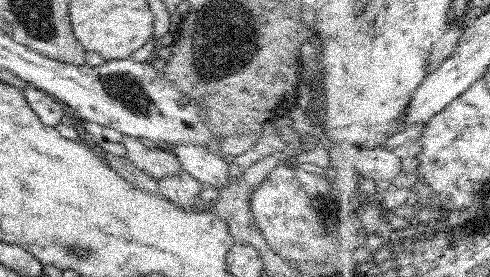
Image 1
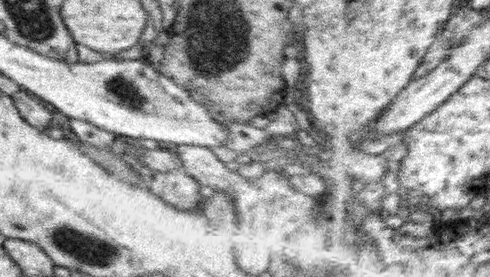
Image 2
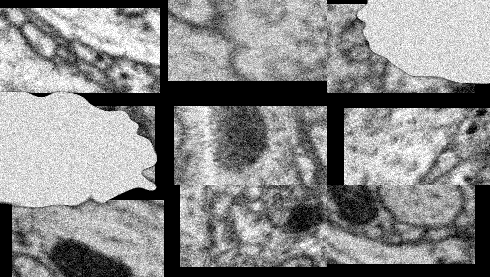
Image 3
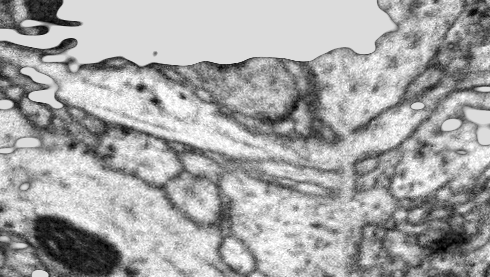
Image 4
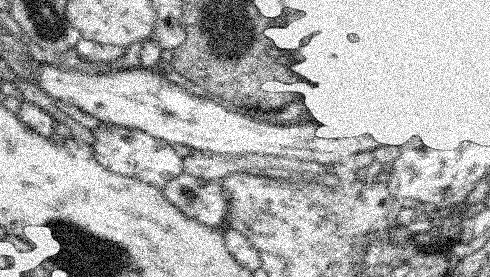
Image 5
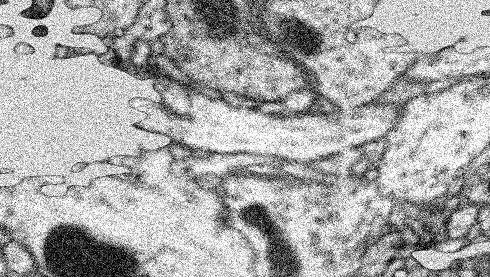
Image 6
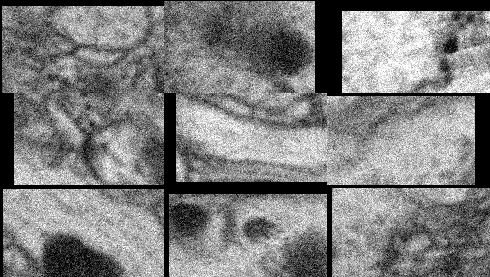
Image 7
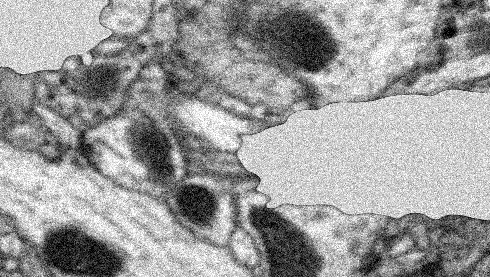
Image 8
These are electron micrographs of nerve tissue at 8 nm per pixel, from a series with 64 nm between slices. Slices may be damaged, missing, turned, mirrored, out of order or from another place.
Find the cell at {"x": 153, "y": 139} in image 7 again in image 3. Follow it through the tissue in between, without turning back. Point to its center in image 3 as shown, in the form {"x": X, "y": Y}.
{"x": 133, "y": 81}

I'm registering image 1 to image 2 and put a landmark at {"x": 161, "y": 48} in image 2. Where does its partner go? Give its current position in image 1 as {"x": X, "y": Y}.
{"x": 167, "y": 49}

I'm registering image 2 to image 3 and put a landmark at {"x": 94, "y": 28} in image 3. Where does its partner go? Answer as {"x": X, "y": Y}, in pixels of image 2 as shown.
{"x": 89, "y": 102}

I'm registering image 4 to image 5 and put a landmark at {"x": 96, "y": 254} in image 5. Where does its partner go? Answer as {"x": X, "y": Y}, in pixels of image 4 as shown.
{"x": 92, "y": 253}

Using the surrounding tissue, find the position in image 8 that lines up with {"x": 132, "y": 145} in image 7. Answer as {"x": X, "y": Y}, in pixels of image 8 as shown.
{"x": 129, "y": 137}

